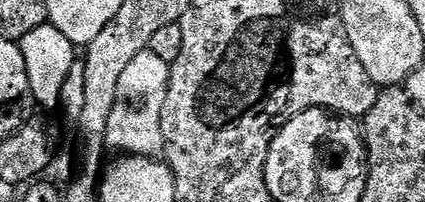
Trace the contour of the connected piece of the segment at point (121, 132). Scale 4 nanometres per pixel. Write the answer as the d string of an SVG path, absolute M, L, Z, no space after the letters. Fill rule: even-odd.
M142 51L137 53L137 57L133 57L129 69L121 73L121 85L117 85L117 101L109 116L106 141L108 148L116 147L124 156L162 156L161 109L165 105L170 76L170 66L152 51Z

